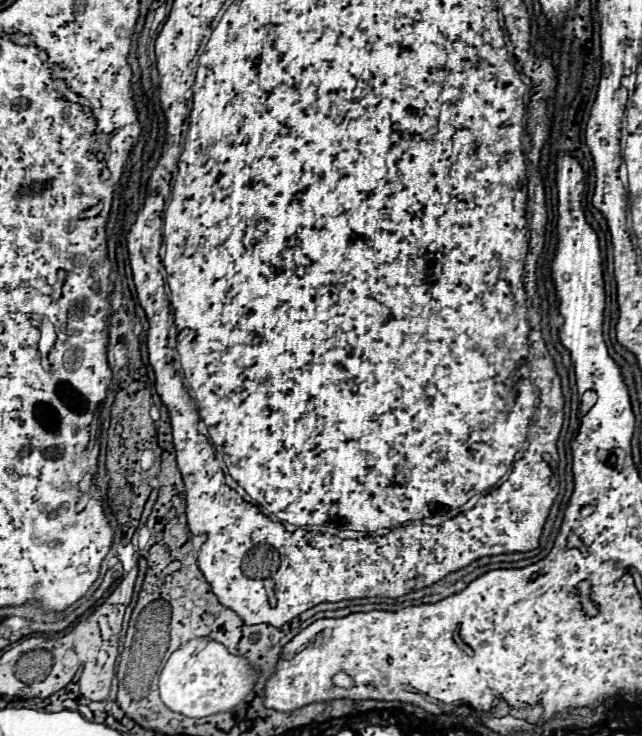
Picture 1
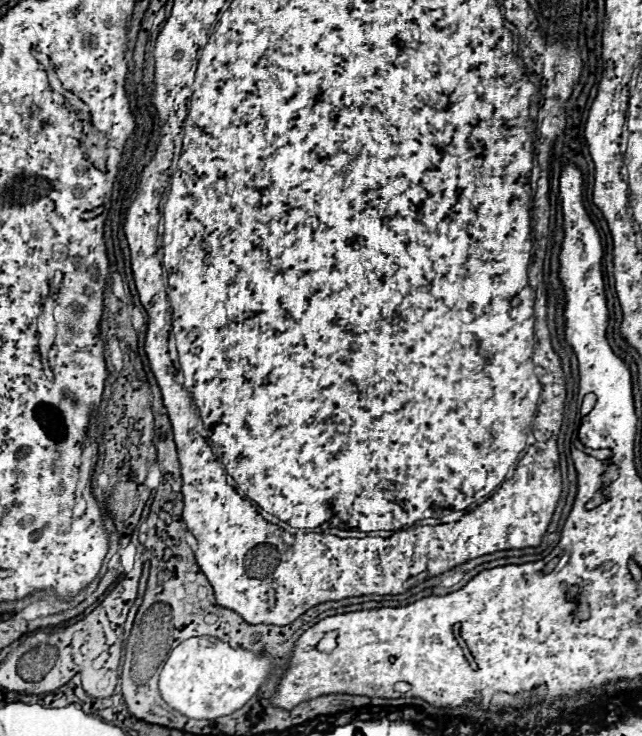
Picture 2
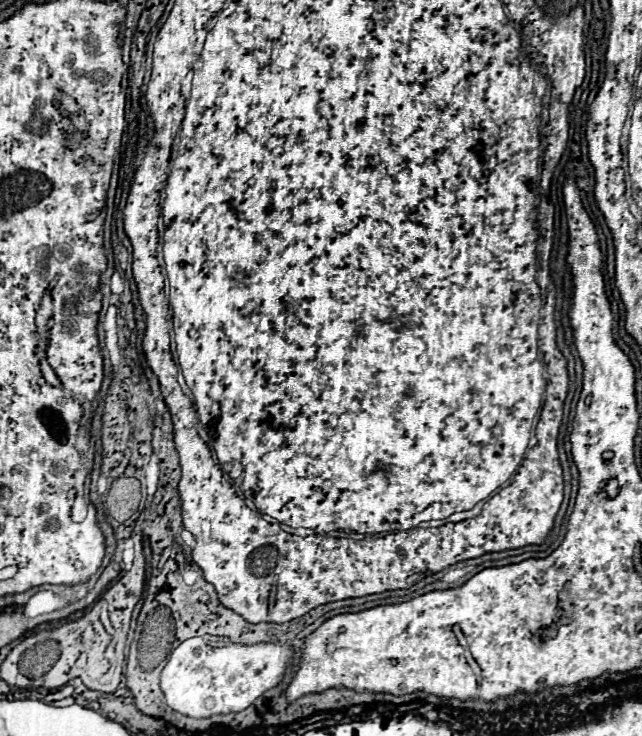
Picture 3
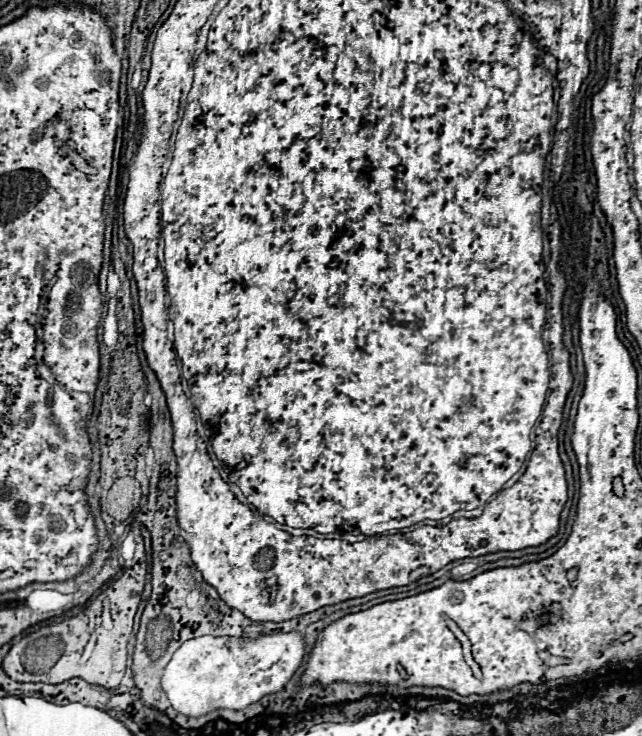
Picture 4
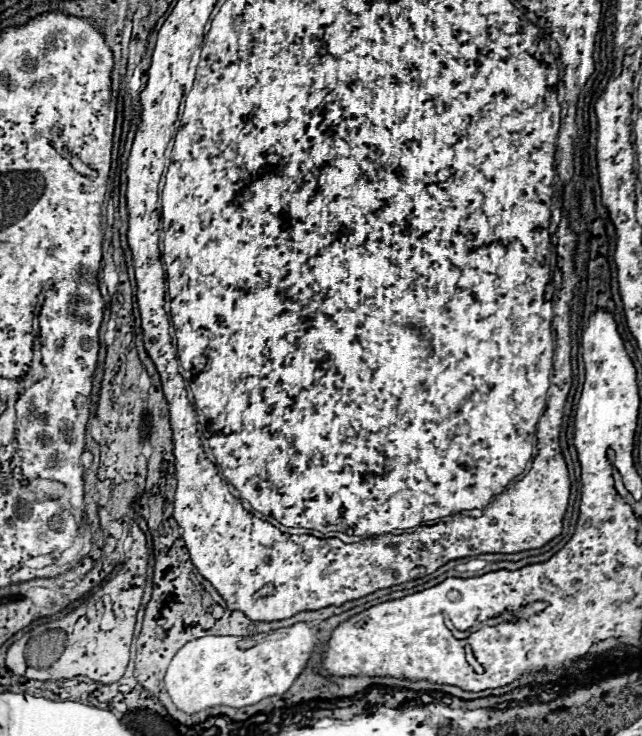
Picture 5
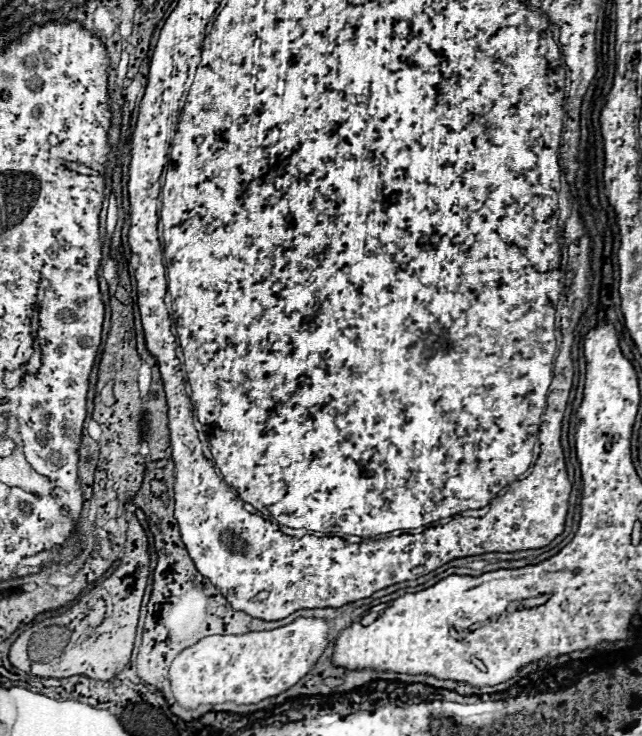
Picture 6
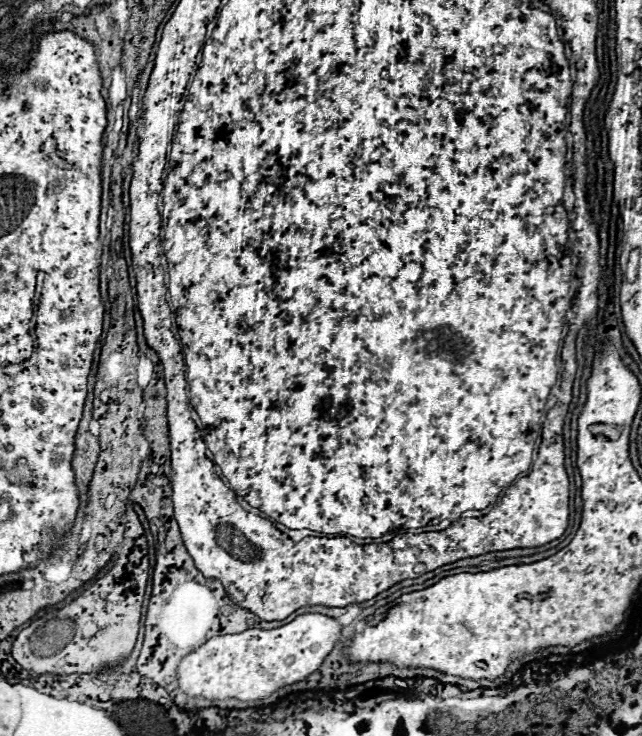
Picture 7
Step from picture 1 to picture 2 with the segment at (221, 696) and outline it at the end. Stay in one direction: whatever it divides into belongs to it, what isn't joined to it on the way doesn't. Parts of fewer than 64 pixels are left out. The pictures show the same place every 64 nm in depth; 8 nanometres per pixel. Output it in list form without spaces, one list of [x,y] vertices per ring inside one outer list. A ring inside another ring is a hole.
[[[196,636],[176,646],[162,672],[160,694],[164,702],[194,720],[214,720],[240,710],[274,672],[274,658],[252,650],[232,648],[228,642],[211,636]]]

